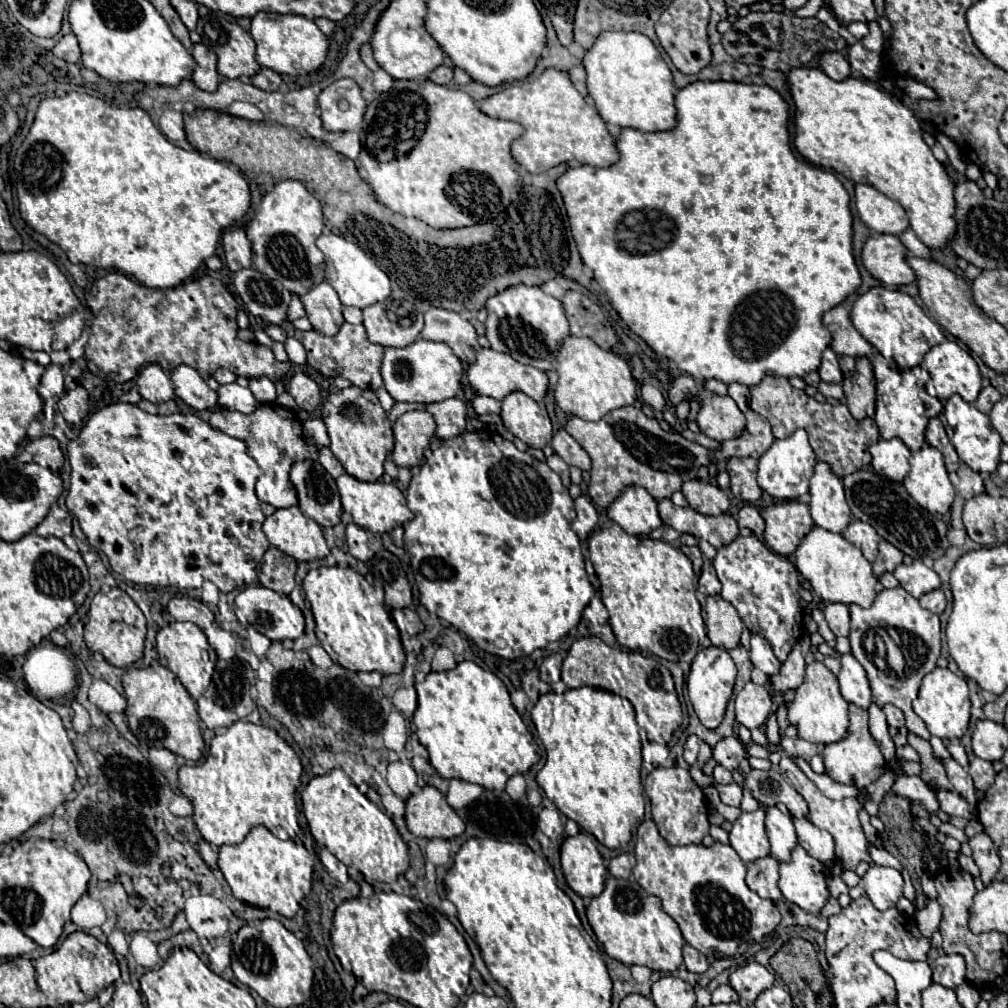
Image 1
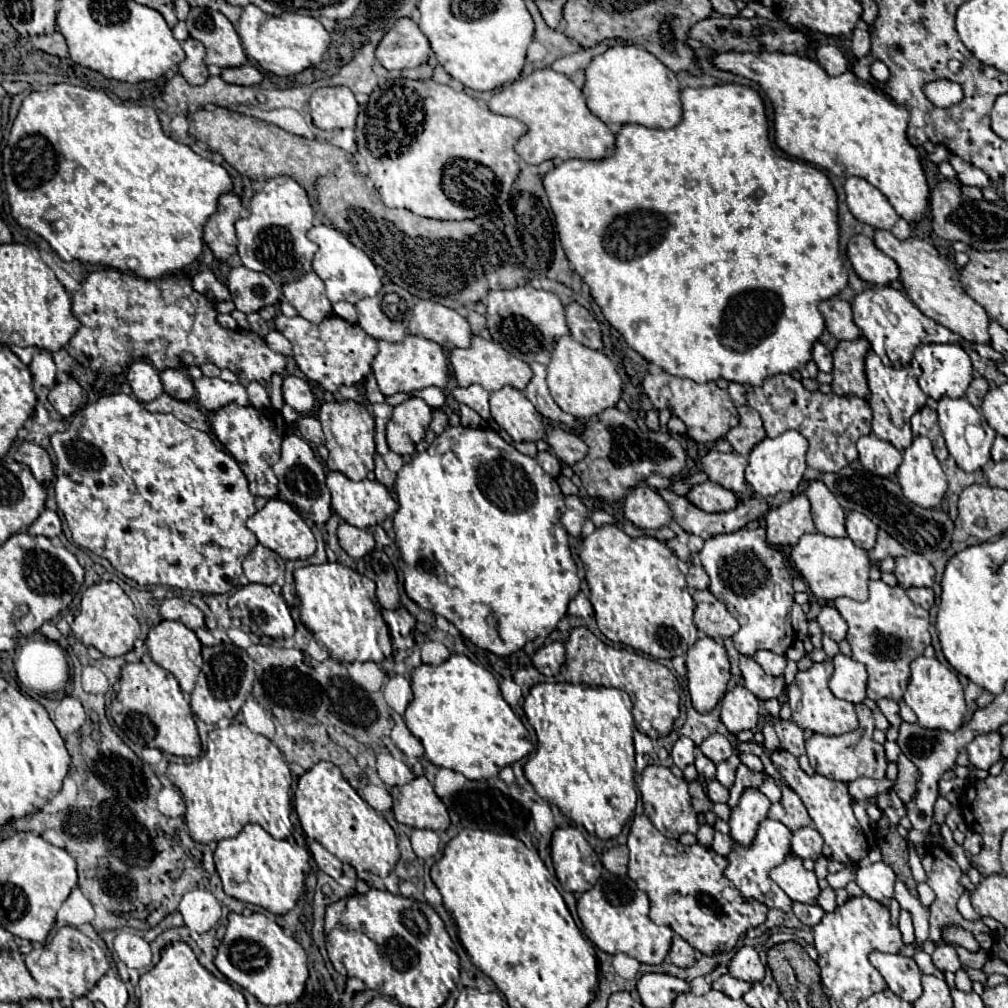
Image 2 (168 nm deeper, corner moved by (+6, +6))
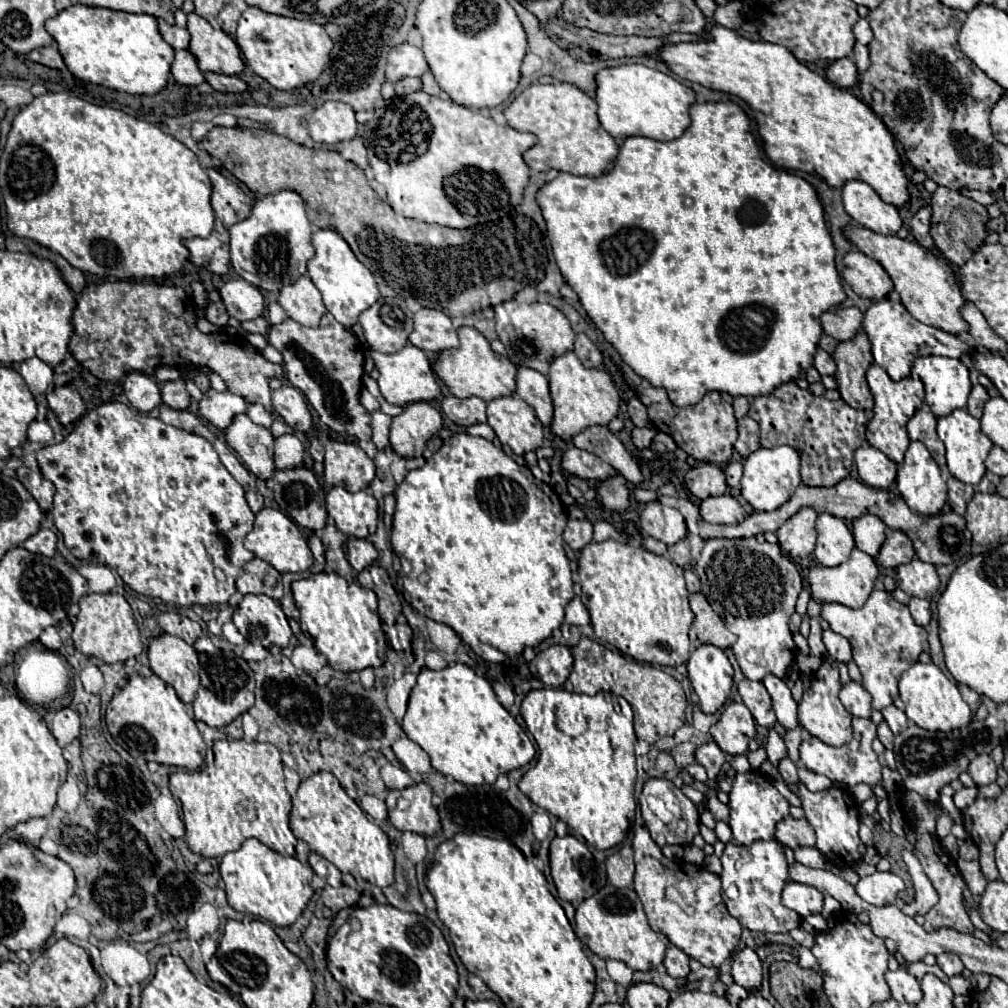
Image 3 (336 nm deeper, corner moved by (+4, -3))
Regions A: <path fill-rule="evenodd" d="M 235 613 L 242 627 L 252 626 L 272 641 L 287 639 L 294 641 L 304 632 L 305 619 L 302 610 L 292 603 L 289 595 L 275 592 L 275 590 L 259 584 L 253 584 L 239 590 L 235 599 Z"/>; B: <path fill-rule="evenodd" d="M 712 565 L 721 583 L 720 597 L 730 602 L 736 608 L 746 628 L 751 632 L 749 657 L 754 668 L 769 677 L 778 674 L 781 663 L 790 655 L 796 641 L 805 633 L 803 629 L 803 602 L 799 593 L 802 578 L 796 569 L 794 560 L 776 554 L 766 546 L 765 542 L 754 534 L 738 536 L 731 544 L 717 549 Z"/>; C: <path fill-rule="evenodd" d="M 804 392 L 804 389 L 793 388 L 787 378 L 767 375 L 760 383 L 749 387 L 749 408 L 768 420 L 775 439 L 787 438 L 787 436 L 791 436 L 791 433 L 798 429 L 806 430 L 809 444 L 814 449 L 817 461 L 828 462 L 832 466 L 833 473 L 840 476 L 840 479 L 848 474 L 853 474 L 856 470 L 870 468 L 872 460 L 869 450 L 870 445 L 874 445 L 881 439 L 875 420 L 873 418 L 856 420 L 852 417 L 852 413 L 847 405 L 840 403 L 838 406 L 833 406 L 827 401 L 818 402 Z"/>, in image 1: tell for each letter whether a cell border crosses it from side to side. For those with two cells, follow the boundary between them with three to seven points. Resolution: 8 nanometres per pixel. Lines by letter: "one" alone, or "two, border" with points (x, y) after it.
A: one
B: two, border (751, 633), (758, 632), (767, 641), (773, 655), (780, 663)
C: one

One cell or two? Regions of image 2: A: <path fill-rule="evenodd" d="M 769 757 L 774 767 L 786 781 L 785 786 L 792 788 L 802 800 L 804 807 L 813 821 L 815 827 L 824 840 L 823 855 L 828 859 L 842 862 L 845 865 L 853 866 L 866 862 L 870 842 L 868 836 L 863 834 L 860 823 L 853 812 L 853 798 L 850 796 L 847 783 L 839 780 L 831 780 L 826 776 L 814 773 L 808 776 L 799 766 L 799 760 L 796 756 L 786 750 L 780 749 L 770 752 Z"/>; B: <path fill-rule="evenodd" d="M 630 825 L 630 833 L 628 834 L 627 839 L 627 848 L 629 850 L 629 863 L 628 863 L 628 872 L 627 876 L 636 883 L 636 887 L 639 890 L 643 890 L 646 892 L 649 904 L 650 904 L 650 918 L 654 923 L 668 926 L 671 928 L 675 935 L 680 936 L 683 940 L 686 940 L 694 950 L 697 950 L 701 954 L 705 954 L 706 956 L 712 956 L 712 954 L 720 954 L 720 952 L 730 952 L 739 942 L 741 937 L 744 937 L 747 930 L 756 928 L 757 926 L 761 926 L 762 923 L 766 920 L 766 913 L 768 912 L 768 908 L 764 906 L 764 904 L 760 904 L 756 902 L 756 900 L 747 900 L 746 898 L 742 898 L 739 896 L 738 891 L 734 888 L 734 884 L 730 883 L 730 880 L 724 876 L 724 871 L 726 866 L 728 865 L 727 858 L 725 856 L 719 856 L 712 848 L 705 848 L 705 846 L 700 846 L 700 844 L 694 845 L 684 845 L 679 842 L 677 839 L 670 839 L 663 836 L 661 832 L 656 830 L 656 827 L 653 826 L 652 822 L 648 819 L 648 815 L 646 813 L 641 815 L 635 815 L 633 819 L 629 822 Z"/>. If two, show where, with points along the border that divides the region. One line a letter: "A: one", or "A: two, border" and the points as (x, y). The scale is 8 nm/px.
A: one
B: one

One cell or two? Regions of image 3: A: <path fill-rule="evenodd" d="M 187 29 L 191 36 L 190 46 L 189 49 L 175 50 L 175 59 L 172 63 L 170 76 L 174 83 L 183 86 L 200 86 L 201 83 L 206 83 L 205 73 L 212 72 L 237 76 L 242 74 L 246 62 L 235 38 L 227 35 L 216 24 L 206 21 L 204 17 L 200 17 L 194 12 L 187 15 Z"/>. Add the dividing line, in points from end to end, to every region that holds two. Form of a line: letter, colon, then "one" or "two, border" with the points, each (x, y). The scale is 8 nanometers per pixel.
A: two, border (188, 50), (195, 56), (197, 66), (204, 73)

